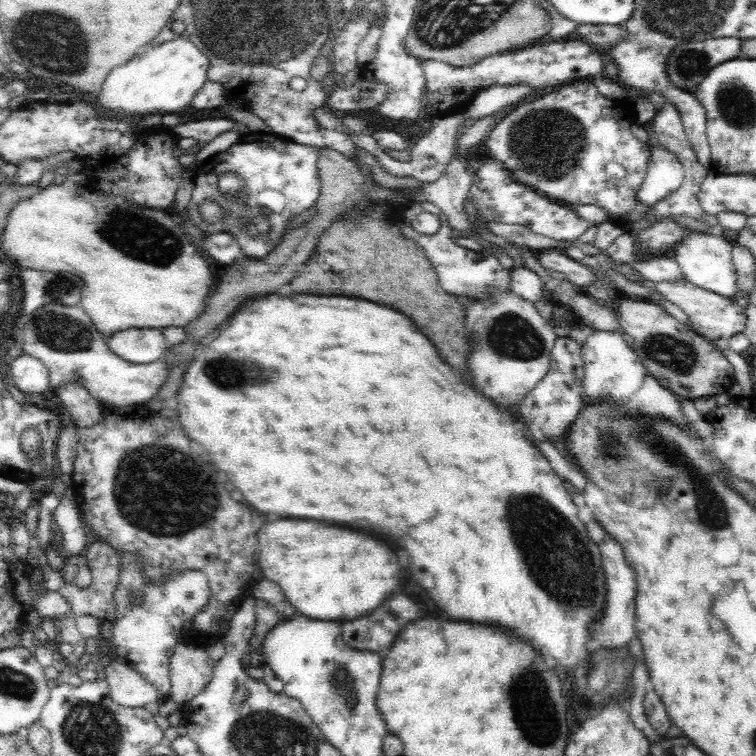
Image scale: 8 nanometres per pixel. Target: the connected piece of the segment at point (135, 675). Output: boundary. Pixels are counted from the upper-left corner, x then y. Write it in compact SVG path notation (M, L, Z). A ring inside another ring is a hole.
M110 663L105 668L106 682L112 700L128 708L140 708L156 704L160 693L148 679L124 663Z

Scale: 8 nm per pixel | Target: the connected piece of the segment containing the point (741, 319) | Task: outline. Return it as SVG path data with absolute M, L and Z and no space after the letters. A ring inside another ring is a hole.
M683 275L676 280L662 280L654 284L654 291L661 294L666 300L680 306L684 312L690 317L690 328L700 336L706 337L708 340L715 342L718 338L730 338L736 333L743 333L746 324L745 308L739 306L731 298L725 298L696 287L689 282Z

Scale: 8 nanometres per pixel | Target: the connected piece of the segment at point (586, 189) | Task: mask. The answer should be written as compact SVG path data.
M592 79L575 81L512 110L490 130L484 145L489 150L489 159L500 161L513 179L531 187L540 196L569 207L578 204L600 206L610 213L610 219L631 210L631 222L635 222L648 219L645 218L648 206L635 202L635 192L644 182L651 150L630 131L630 124L635 122L634 111L624 99L604 98Z

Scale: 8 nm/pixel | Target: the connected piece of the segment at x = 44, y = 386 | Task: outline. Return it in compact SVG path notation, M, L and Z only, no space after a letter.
M20 351L10 364L8 382L26 395L43 394L49 387L49 372L38 358Z

